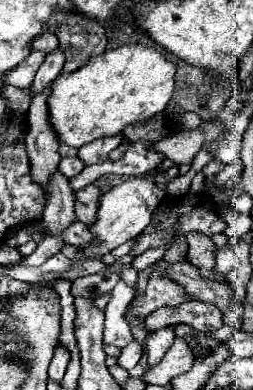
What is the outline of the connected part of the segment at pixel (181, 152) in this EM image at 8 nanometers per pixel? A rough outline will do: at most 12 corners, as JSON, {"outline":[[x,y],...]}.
{"outline":[[204,126],[166,136],[150,148],[178,166],[192,164]]}

